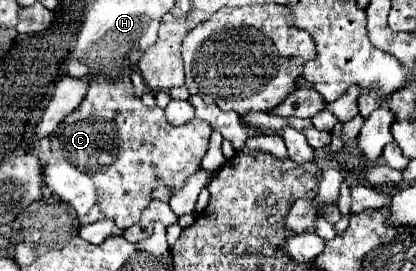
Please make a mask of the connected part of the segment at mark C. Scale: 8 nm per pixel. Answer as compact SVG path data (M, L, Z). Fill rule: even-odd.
M121 74L119 78L91 76L81 106L65 116L61 126L51 134L51 158L43 170L43 178L59 200L75 208L81 224L111 218L121 230L125 230L139 220L157 186L179 190L183 182L199 170L199 162L209 146L209 136L211 126L201 118L193 118L183 126L171 126L159 106L145 106L135 94L129 74Z

